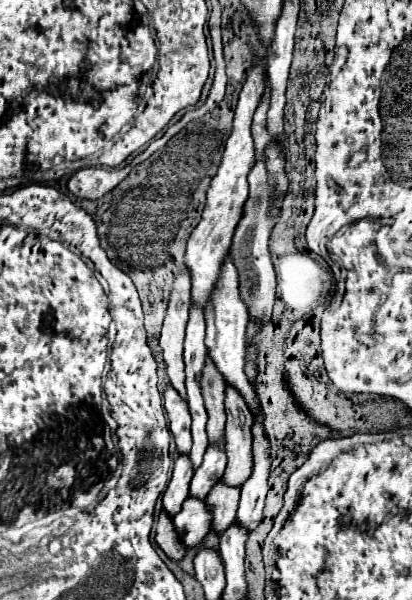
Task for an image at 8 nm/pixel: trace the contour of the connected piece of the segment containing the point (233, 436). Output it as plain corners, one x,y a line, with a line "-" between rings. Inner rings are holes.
227,386
227,426
225,426
225,454
227,466
221,476
221,482
233,488
241,488
243,482
251,476
253,468
253,416
247,410
243,398
239,398
237,390

